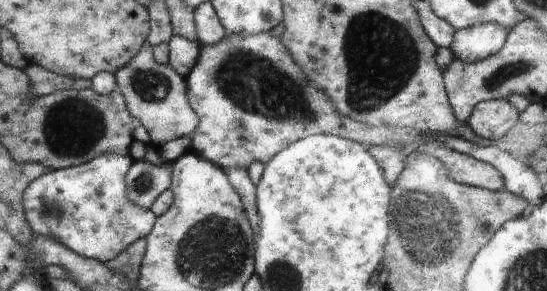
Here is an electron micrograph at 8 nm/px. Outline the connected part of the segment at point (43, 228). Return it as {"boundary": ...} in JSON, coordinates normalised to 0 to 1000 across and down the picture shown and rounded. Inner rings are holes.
{"boundary":[[[186,526],[165,557],[137,574],[84,584],[44,667],[44,715],[57,787],[64,804],[101,818],[148,883],[192,907],[212,904],[232,845],[274,804],[289,749],[274,718],[252,715],[234,687],[230,605],[241,570],[245,546],[239,536]]]}

